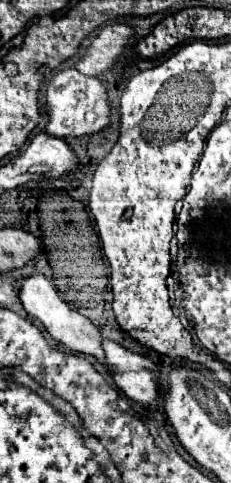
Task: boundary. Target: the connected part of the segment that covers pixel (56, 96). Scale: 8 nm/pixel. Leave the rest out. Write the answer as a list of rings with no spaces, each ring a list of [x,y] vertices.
[[[74,68],[56,72],[48,86],[46,98],[50,112],[50,124],[46,126],[46,134],[50,136],[86,136],[96,134],[110,124],[110,100],[106,94],[106,86],[98,78],[84,76]]]

